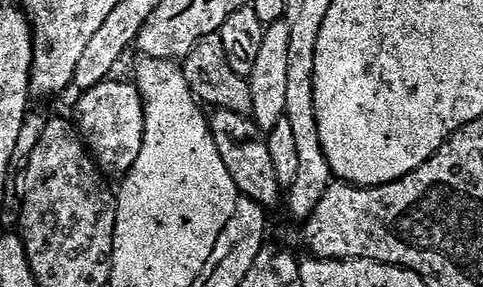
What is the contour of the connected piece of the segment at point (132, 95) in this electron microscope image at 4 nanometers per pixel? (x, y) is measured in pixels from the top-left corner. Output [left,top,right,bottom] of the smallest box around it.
[75,80,144,175]

